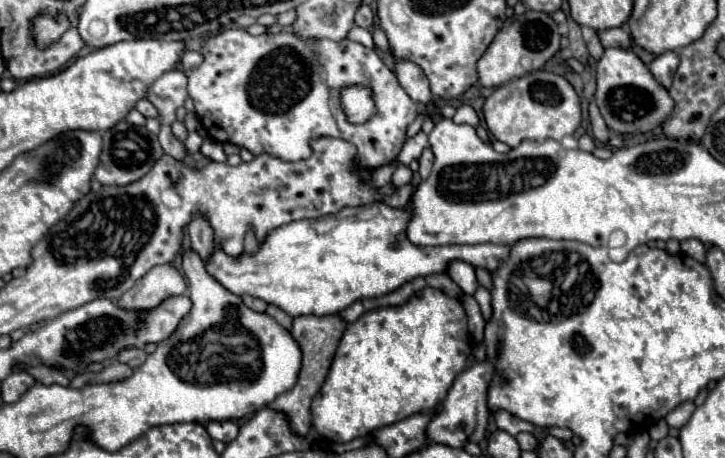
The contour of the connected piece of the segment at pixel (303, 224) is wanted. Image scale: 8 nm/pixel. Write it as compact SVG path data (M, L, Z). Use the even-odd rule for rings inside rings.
M372 202L366 206L356 208L342 208L336 214L328 214L314 220L296 220L290 224L284 224L276 230L272 230L264 242L258 244L256 254L238 254L228 256L222 252L220 246L214 244L212 254L204 262L206 272L218 280L226 290L230 290L236 296L254 296L264 300L266 304L274 304L276 308L284 310L288 316L296 318L300 314L312 314L312 316L328 316L338 314L352 302L360 298L374 298L388 294L396 290L400 284L416 278L416 276L428 276L436 272L446 272L448 262L452 260L464 260L472 266L482 266L492 272L504 256L508 256L510 246L416 246L410 240L406 240L404 230L410 214L398 208L390 208L382 202Z

